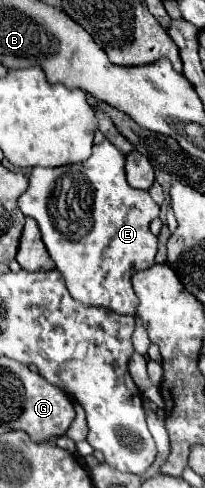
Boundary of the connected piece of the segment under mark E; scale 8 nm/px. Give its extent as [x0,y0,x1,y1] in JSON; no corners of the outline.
[19,141,159,315]

